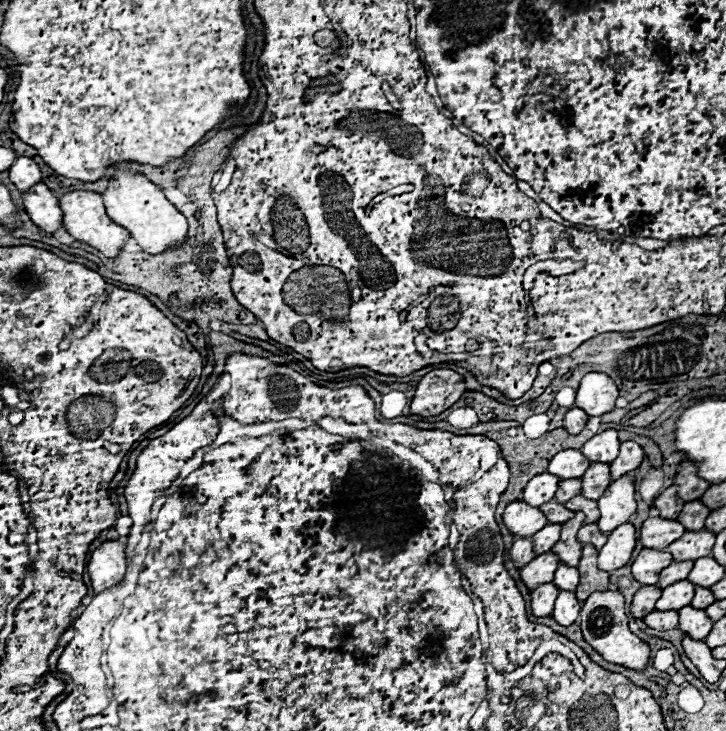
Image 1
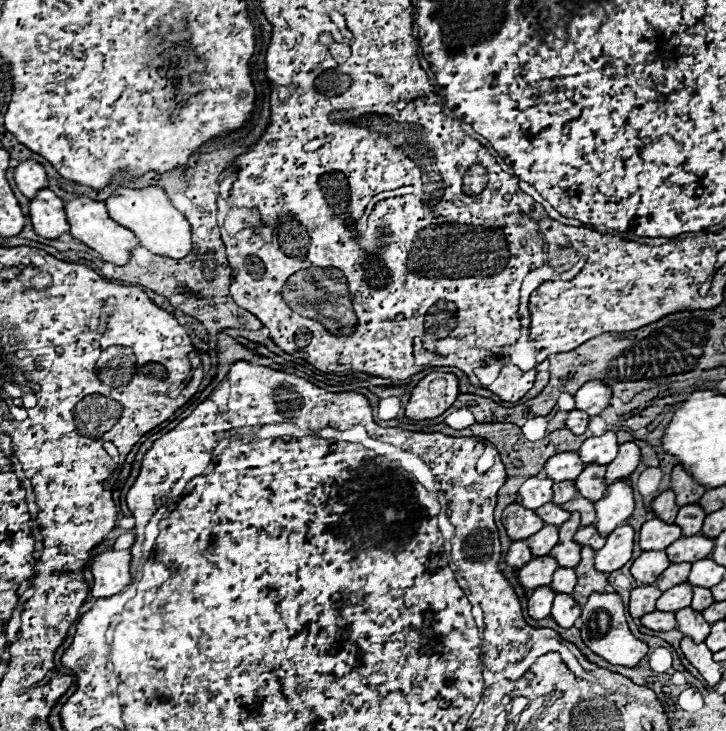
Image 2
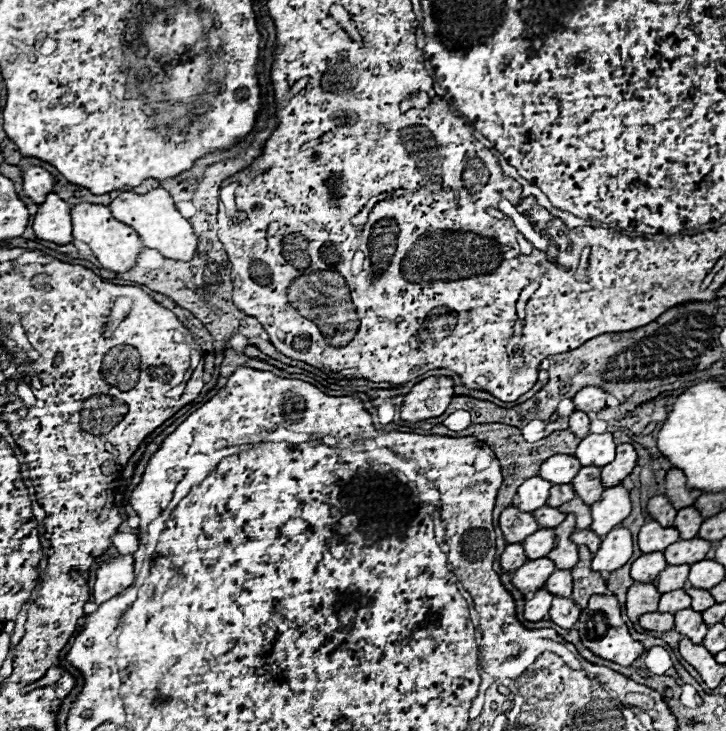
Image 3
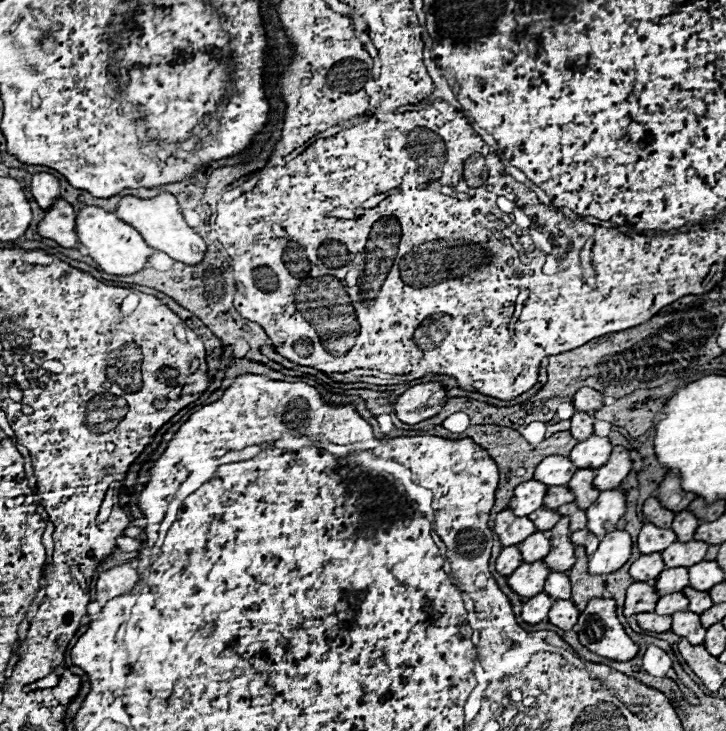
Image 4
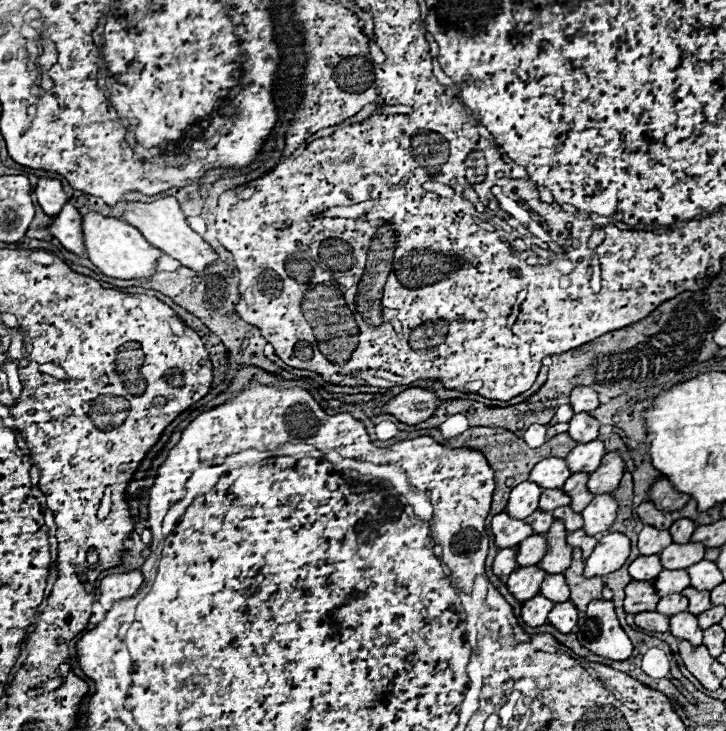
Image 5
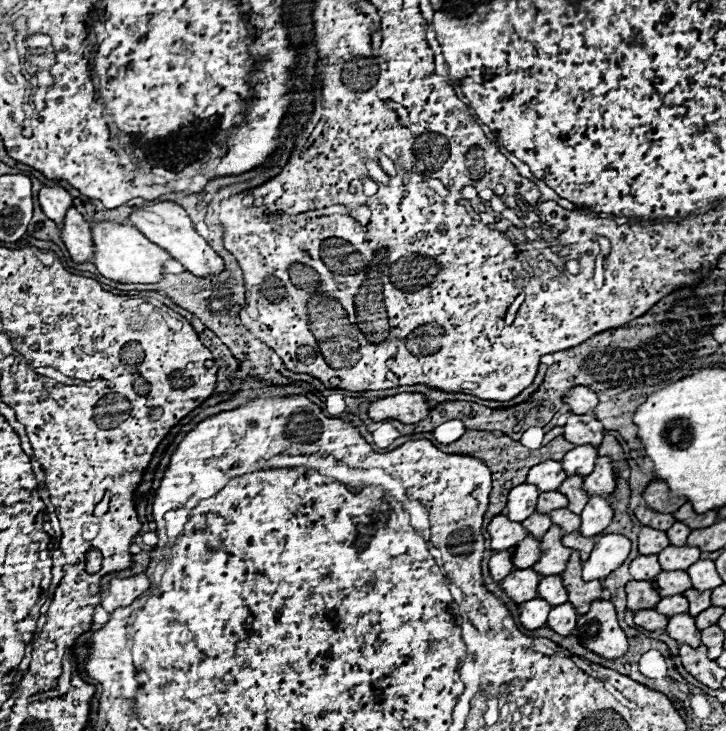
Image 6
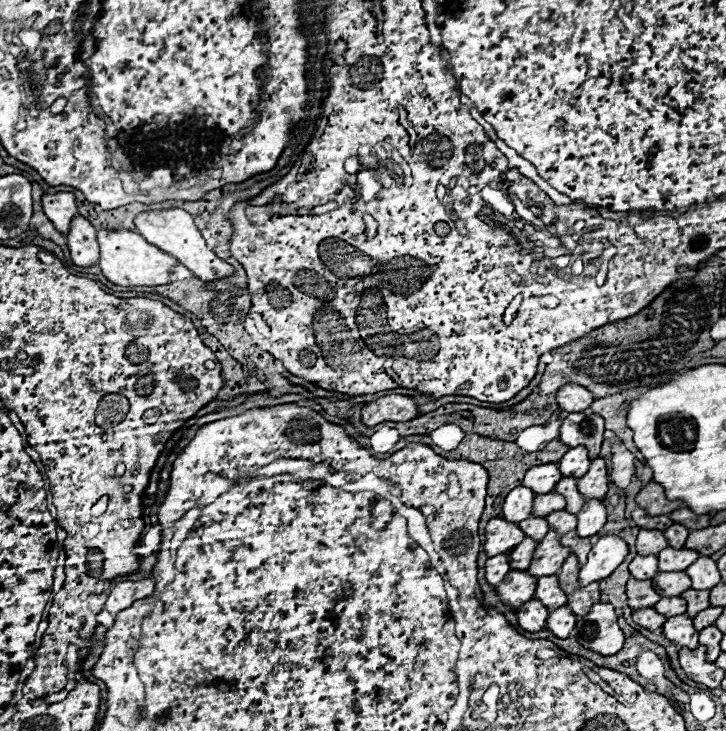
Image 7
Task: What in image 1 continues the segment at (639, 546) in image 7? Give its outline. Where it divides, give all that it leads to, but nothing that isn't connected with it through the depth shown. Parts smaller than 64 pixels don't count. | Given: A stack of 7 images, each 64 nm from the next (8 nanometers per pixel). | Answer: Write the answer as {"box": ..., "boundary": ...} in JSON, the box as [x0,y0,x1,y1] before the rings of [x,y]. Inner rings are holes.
{"box":[640,518,686,550],"boundary":[[[648,518],[642,524],[642,532],[640,532],[640,540],[646,548],[656,548],[656,550],[664,550],[668,548],[674,540],[678,540],[682,534],[686,532],[686,528],[678,522],[678,520],[668,520],[668,518]]]}

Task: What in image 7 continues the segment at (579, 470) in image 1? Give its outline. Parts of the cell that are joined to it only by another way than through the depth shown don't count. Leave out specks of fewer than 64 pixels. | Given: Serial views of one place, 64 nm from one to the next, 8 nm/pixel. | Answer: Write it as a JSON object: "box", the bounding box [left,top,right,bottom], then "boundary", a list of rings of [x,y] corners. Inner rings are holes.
{"box":[522,462,564,494],"boundary":[[[550,462],[550,464],[532,466],[526,472],[522,484],[528,486],[528,488],[532,488],[536,494],[548,494],[548,492],[554,490],[554,486],[556,486],[556,482],[560,482],[560,478],[564,478],[560,474],[560,468]]]}

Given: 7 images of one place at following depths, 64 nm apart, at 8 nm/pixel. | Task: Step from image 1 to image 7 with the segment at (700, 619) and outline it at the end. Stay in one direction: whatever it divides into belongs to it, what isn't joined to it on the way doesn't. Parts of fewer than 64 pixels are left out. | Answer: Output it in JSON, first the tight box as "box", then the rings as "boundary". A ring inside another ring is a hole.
{"box":[664,614,698,650],"boundary":[[[682,614],[676,618],[668,618],[664,624],[664,636],[674,644],[686,646],[694,650],[698,646],[698,630],[692,626],[692,618]]]}

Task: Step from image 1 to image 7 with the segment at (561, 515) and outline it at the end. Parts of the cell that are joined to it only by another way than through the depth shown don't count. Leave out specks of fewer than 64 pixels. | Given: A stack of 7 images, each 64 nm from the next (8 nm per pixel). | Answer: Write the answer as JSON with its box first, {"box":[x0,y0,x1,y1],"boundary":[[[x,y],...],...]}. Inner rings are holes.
{"box":[520,516,550,542],"boundary":[[[530,516],[528,520],[520,522],[520,528],[524,530],[524,534],[526,534],[528,538],[532,538],[532,540],[536,540],[536,542],[540,542],[540,540],[546,536],[546,532],[550,530],[548,522],[544,522],[544,518],[538,518],[538,516]]]}

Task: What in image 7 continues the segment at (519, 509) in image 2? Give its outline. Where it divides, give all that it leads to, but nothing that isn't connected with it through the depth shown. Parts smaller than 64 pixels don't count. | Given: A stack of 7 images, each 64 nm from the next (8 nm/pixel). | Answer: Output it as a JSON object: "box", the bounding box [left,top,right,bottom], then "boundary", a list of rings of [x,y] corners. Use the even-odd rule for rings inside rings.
{"box":[484,518,524,556],"boundary":[[[492,518],[486,526],[486,544],[484,550],[488,556],[496,556],[502,552],[512,550],[516,544],[520,544],[524,538],[524,532],[518,524],[506,522],[504,518]]]}

